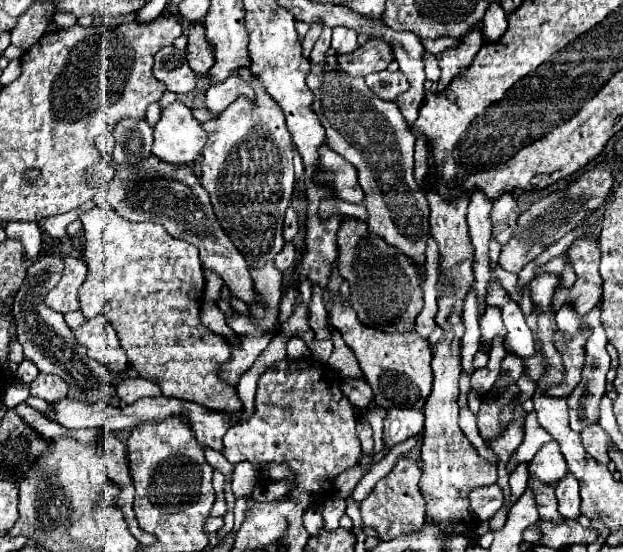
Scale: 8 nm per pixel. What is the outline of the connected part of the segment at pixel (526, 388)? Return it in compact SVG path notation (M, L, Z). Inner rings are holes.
M526 372L520 376L520 380L518 380L518 388L520 388L520 402L524 402L524 400L528 400L532 394L534 394L534 388L536 388L536 384L530 380L530 376L526 376Z

